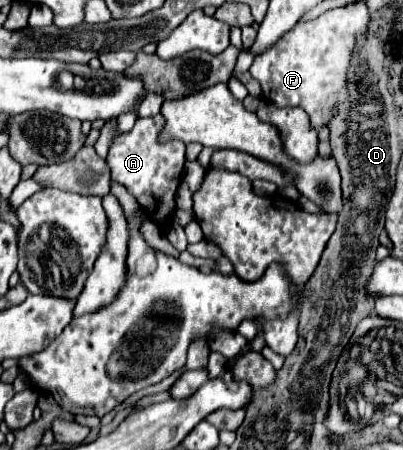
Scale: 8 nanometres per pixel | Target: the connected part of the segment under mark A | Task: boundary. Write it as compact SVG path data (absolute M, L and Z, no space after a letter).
M162 115L138 119L132 131L122 133L118 141L112 143L106 161L112 169L112 179L124 185L128 193L136 197L140 207L160 229L168 229L170 219L176 211L176 189L182 181L182 171L186 163L186 145L182 145L182 141L160 143L158 133L162 131L162 127L164 127Z

